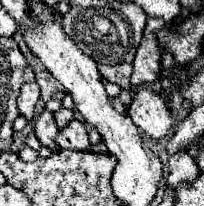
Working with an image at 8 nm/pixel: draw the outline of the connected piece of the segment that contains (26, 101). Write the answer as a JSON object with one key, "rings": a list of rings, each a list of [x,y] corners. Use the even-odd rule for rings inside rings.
{"rings":[[[32,81],[32,83],[24,83],[22,91],[20,91],[20,97],[18,97],[18,109],[20,113],[30,121],[34,117],[34,107],[38,103],[38,97],[40,97],[40,89],[38,85]]]}

